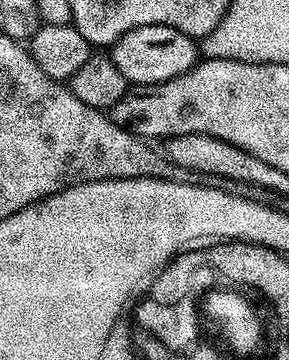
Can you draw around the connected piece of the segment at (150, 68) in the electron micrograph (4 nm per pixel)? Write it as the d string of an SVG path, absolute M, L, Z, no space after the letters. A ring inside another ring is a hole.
M138 26L122 34L122 38L111 45L110 55L114 66L118 66L122 78L126 78L129 85L161 84L170 78L178 78L183 72L189 72L198 63L198 44L193 37L170 26Z

